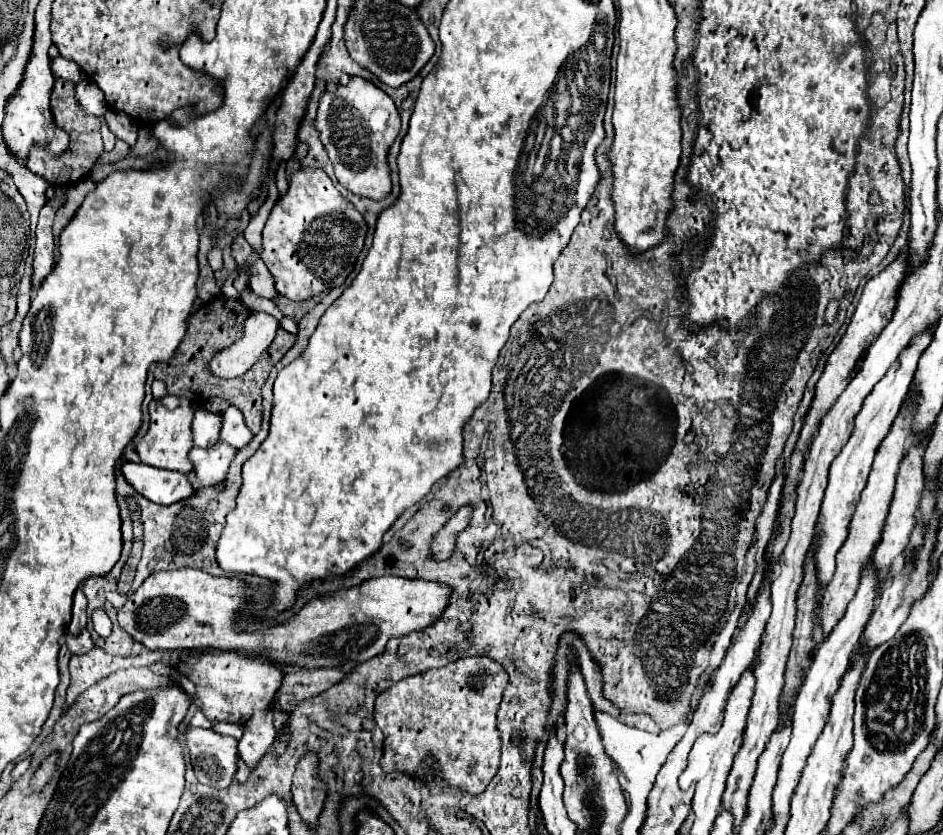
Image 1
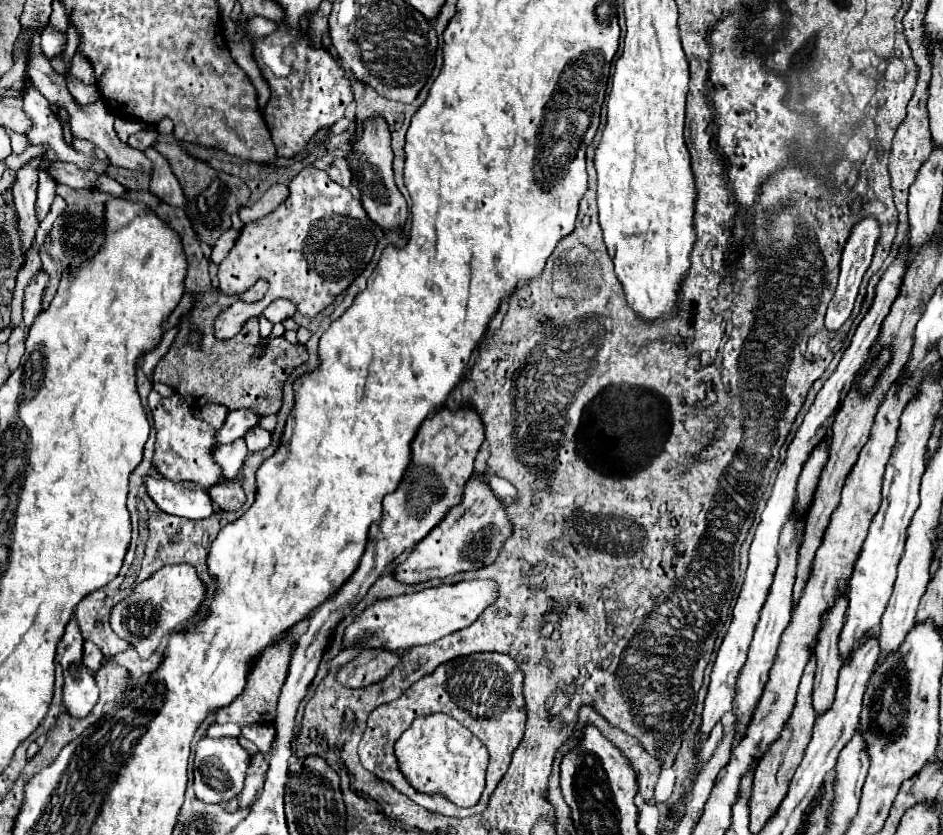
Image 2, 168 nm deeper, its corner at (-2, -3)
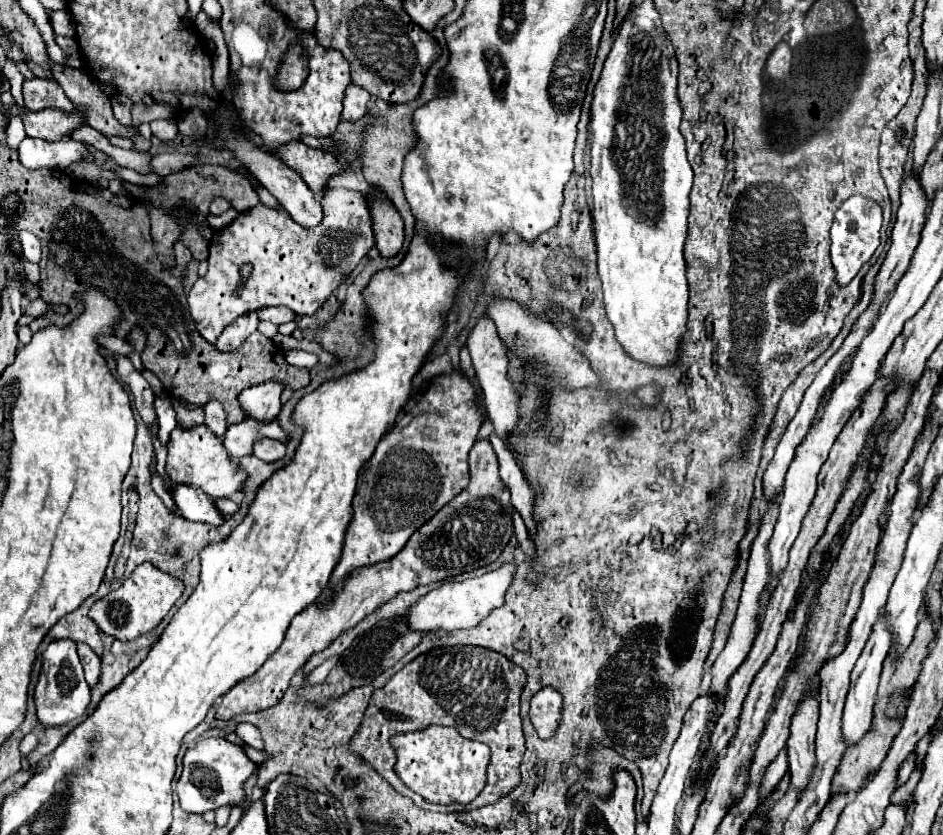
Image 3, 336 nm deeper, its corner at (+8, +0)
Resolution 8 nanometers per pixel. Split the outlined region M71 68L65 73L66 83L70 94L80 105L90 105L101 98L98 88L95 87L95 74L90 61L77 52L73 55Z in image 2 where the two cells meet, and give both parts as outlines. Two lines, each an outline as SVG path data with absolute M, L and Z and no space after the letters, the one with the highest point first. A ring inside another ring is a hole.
M77 52L73 57L72 65L69 69L69 73L71 73L72 77L75 77L82 84L95 84L97 79L95 78L90 61Z
M69 71L65 73L65 78L70 94L79 101L80 105L90 105L101 98L95 84L82 84L75 77L72 77Z

